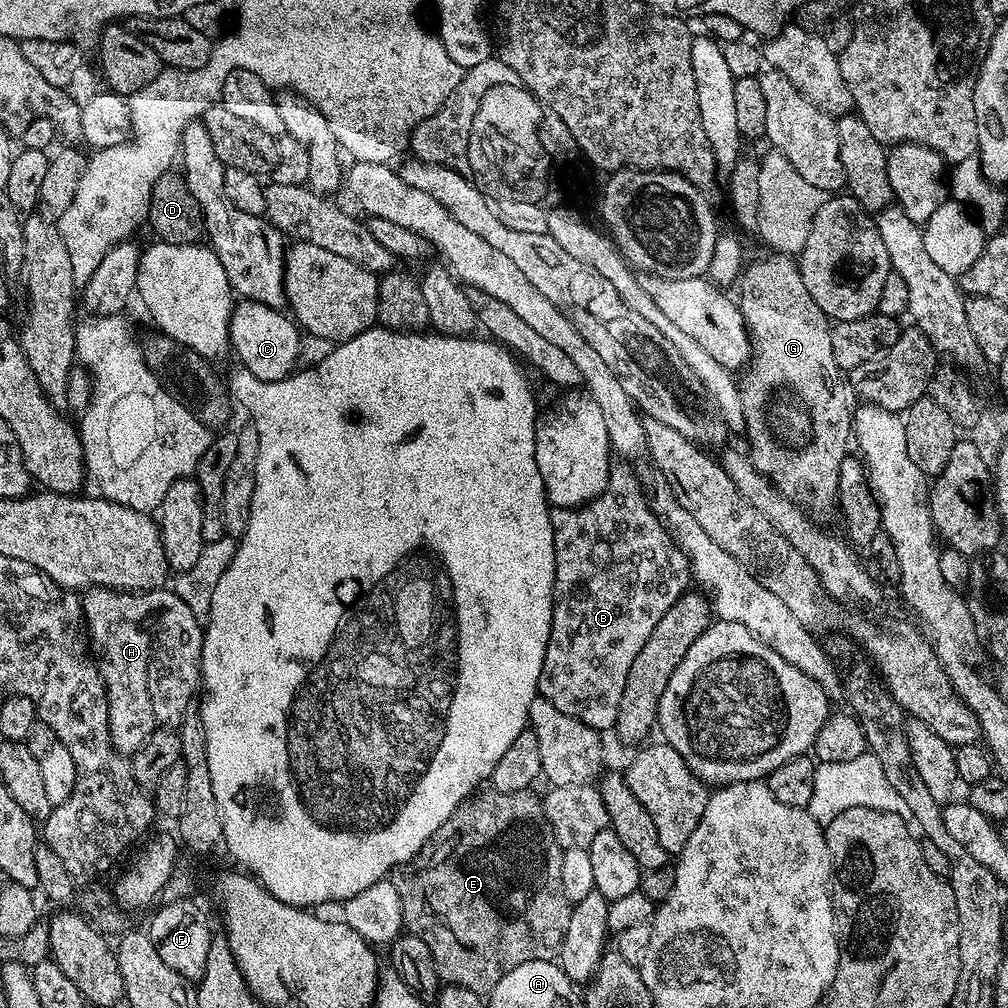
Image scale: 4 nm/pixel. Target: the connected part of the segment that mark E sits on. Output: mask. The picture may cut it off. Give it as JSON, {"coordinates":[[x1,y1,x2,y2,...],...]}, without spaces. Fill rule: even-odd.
{"coordinates":[[532,790,526,792,484,791,477,791,457,806,454,814,450,814,450,818,446,818,446,822,442,822,440,829,433,834,428,845,416,855,415,860,409,860,407,864,403,865,402,872,405,872,405,875,396,882,407,931,411,935,422,938,422,942,426,942,426,946,430,946,430,954,440,970,441,981,481,994,491,992,494,986,498,986,498,978,502,978,502,974,514,970,514,966,522,966,522,962,556,960,559,957,562,942,566,938,566,926,570,926,570,914,573,906,573,901,566,898,566,890,562,890,564,849,556,841,555,834,544,816,541,797,539,795,536,797,535,791]]}

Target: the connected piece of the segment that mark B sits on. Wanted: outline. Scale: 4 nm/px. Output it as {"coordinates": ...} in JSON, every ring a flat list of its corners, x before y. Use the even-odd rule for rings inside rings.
{"coordinates":[[616,467,609,471,608,489,601,496,596,497,589,504,583,505,579,510,556,510,552,512,554,554,556,555,556,577,552,591,552,629,548,639,548,649,542,662,538,692,554,706,558,706,558,710,562,710,562,714,570,714,581,720,586,726,597,730,615,729,618,706,622,702,622,690,626,690,626,677,630,674,630,666,634,666,634,658,638,658,642,646,646,646,650,634,654,634,654,626,658,626,662,614,666,614,666,610,670,610,670,606,674,606,674,602,678,602,678,598,689,591,690,588,690,565,687,555,670,535,669,529,662,523,661,517,657,513,656,516,652,513,647,498,640,493,640,484,636,481,635,474,628,468]]}

